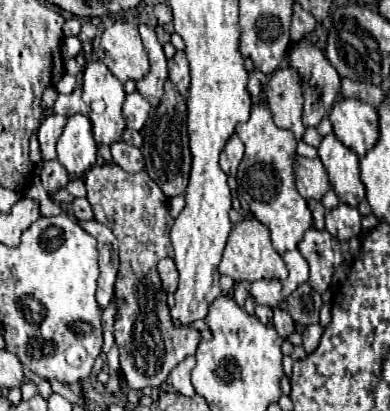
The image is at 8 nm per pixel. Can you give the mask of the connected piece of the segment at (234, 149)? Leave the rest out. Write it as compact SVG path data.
M234 133L234 135L228 139L228 143L226 143L226 147L224 147L222 155L220 155L220 169L222 169L228 177L234 177L242 155L244 155L244 145L242 145L242 141L238 139L238 135Z

